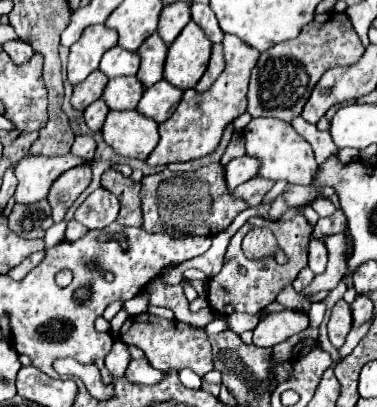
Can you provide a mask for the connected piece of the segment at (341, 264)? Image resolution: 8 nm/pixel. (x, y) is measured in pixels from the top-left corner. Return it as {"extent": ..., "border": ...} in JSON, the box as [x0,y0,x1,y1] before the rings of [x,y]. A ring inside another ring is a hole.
{"extent":[304,232,352,294],"border":[[[338,232],[326,236],[324,244],[328,248],[328,266],[322,276],[316,276],[312,280],[312,286],[304,288],[304,294],[332,290],[348,272],[348,260],[352,254],[352,236],[348,236],[346,232]]]}

